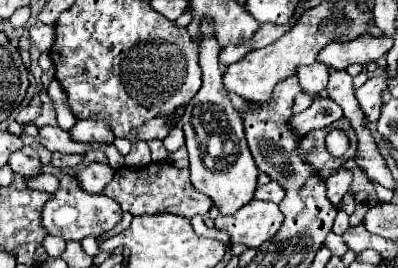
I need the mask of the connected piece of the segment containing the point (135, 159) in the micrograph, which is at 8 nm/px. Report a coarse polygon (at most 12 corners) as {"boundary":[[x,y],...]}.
{"boundary":[[145,141],[131,147],[125,167],[139,169],[151,163]]}

